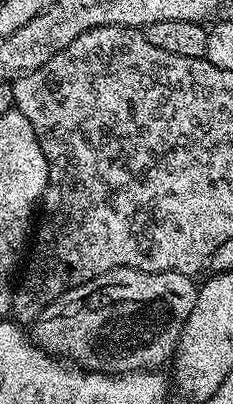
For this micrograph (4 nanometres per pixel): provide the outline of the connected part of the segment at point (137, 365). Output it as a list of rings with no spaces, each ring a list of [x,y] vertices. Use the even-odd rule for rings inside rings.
[[[118,267],[69,289],[53,300],[35,320],[33,338],[44,351],[88,371],[124,375],[130,371],[162,368],[162,363],[174,356],[179,346],[179,335],[189,313],[193,313],[193,305],[199,296],[199,287],[195,282],[192,276],[176,271],[138,271]]]

